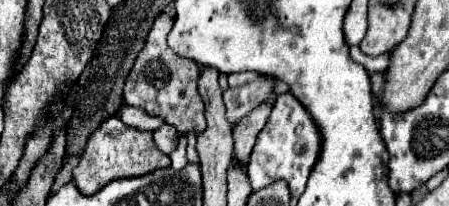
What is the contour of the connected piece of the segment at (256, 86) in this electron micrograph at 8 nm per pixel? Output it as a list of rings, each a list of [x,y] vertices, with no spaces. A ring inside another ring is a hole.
[[[261,77],[261,81],[253,81],[243,87],[235,87],[235,89],[229,87],[227,91],[223,91],[227,117],[229,117],[231,125],[239,123],[257,105],[267,101],[271,97],[271,91],[273,91],[273,79],[269,79],[269,77]]]

